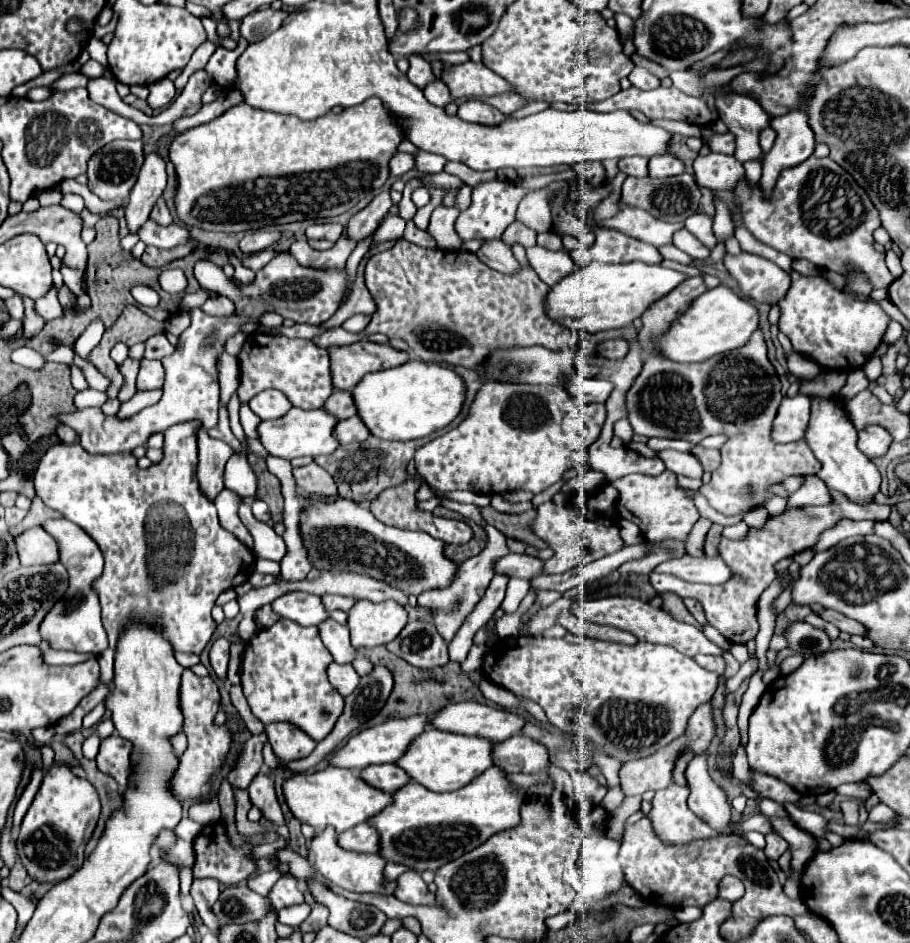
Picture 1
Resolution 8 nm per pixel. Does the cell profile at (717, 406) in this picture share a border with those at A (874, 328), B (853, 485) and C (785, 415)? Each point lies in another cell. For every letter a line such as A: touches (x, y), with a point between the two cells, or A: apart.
A: apart
B: touches (813, 455)
C: touches (779, 442)

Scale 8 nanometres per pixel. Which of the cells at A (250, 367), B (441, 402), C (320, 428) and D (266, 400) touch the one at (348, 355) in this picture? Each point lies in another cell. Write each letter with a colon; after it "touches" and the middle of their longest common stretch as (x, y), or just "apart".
A: touches (329, 369)
B: touches (379, 370)
C: apart
D: apart

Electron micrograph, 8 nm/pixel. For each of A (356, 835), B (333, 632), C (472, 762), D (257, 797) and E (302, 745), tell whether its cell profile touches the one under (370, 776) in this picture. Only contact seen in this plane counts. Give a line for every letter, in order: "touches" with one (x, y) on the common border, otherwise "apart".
A: apart
B: apart
C: touches (404, 771)
D: apart
E: apart

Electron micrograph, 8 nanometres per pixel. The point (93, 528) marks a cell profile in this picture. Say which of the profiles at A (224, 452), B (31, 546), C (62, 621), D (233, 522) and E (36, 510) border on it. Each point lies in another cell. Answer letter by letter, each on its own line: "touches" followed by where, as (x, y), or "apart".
A: touches (196, 467)
B: apart
C: touches (94, 577)
D: touches (228, 530)
E: touches (45, 504)

